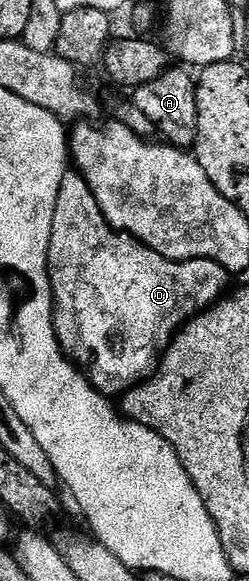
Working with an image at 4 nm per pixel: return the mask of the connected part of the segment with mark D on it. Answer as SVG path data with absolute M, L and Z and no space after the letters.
M68 173L61 181L61 193L57 193L57 209L53 213L53 237L49 237L47 268L49 269L49 281L51 282L51 295L55 299L55 336L59 342L59 348L87 376L92 387L96 387L102 395L108 397L122 396L123 392L129 391L132 387L151 378L159 366L163 352L175 340L179 328L188 319L193 319L202 311L214 306L224 296L227 281L231 279L230 272L227 272L223 266L218 265L215 261L186 259L179 263L175 259L166 259L161 257L161 253L149 249L144 243L134 239L132 235L127 235L123 231L117 231L114 227L109 226L107 218L103 216L97 205L97 197L93 197L89 185L78 173Z

